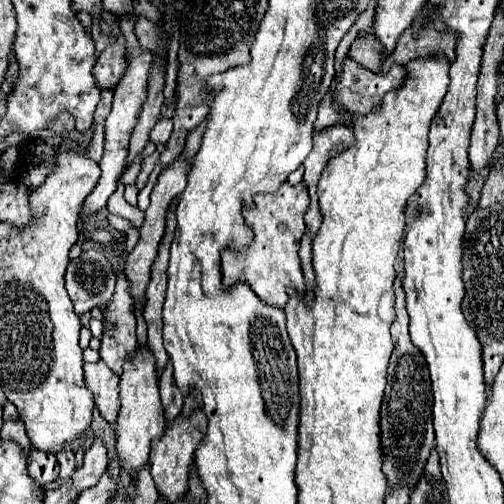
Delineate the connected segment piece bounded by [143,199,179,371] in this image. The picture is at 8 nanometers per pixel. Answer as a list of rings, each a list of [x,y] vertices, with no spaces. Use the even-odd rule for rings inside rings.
[[[173,199],[169,211],[167,211],[167,225],[165,225],[165,235],[163,241],[159,245],[159,253],[157,259],[151,267],[151,281],[147,285],[147,303],[145,303],[145,321],[149,327],[149,335],[147,335],[147,343],[149,349],[153,351],[155,359],[157,359],[157,367],[159,371],[165,367],[165,363],[169,361],[169,355],[163,347],[163,337],[161,337],[161,309],[163,309],[163,301],[165,301],[165,289],[167,289],[167,265],[169,265],[169,247],[173,241],[173,233],[175,233],[175,225],[177,225],[177,217],[175,217],[175,207],[177,207],[179,199]]]

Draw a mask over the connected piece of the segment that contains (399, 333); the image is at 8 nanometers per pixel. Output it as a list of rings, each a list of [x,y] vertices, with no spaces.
[[[401,277],[395,279],[395,311],[397,319],[391,325],[393,335],[393,355],[387,369],[387,389],[381,405],[381,445],[385,453],[385,475],[389,481],[389,489],[393,485],[409,485],[415,487],[419,475],[423,473],[423,467],[429,459],[431,449],[435,447],[435,433],[431,423],[431,409],[433,409],[433,391],[431,391],[431,379],[429,369],[425,363],[425,357],[421,351],[411,343],[409,337],[409,321],[407,321],[407,309],[405,309],[405,291],[401,285]]]

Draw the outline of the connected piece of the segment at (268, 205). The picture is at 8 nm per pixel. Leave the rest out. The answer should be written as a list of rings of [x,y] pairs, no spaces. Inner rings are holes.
[[[283,183],[275,193],[259,193],[253,197],[253,207],[245,207],[243,217],[245,225],[251,229],[253,239],[245,249],[233,251],[225,249],[221,253],[223,265],[223,281],[225,285],[233,285],[235,281],[247,281],[253,291],[267,301],[283,309],[289,301],[287,285],[293,285],[297,291],[305,289],[305,277],[299,259],[299,243],[305,235],[305,221],[303,213],[309,207],[307,185],[289,185]]]

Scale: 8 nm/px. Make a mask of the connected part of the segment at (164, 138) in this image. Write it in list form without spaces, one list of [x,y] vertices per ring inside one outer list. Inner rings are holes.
[[[159,119],[157,125],[153,127],[151,135],[149,135],[149,141],[155,145],[159,145],[159,143],[165,145],[171,137],[171,131],[173,131],[173,121],[171,119]]]

